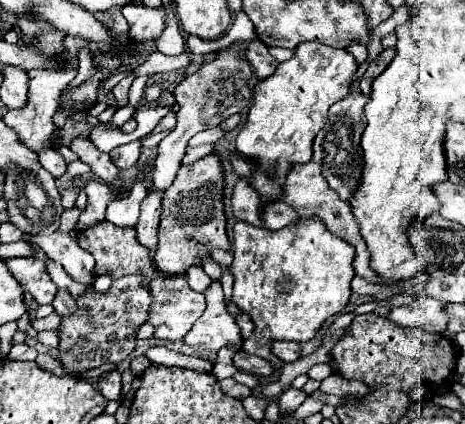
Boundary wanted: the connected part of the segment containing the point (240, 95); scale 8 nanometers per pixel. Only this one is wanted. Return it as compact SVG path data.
M231 43L229 47L221 49L213 61L201 65L201 69L197 73L183 77L183 81L175 87L173 95L179 105L177 127L159 143L159 153L155 159L155 169L153 169L155 185L153 185L153 191L149 191L145 201L141 203L141 217L139 217L139 223L135 225L137 241L149 249L151 261L153 261L153 255L157 249L157 225L159 225L159 215L161 215L161 197L163 197L163 191L173 183L173 179L177 175L177 169L181 165L189 139L199 131L217 127L229 115L243 111L251 101L249 79L251 79L253 71L251 71L247 59L243 57L243 49L245 47L241 43Z

